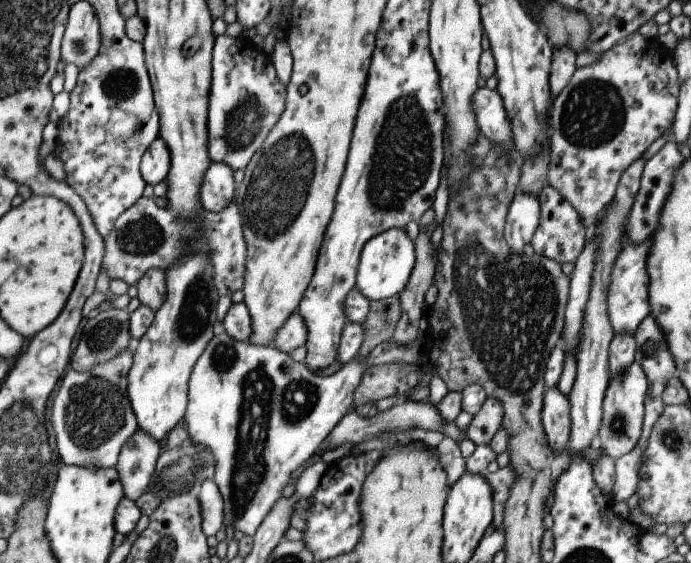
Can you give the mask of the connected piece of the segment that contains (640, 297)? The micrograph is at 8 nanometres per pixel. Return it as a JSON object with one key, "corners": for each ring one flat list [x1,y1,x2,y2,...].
{"corners":[[622,235,622,246,610,270,610,283,606,294,606,311,612,326,613,335,617,333,633,333,639,322,649,315,647,300,647,274,645,274,645,258,651,240,645,240,639,246,633,246]]}

